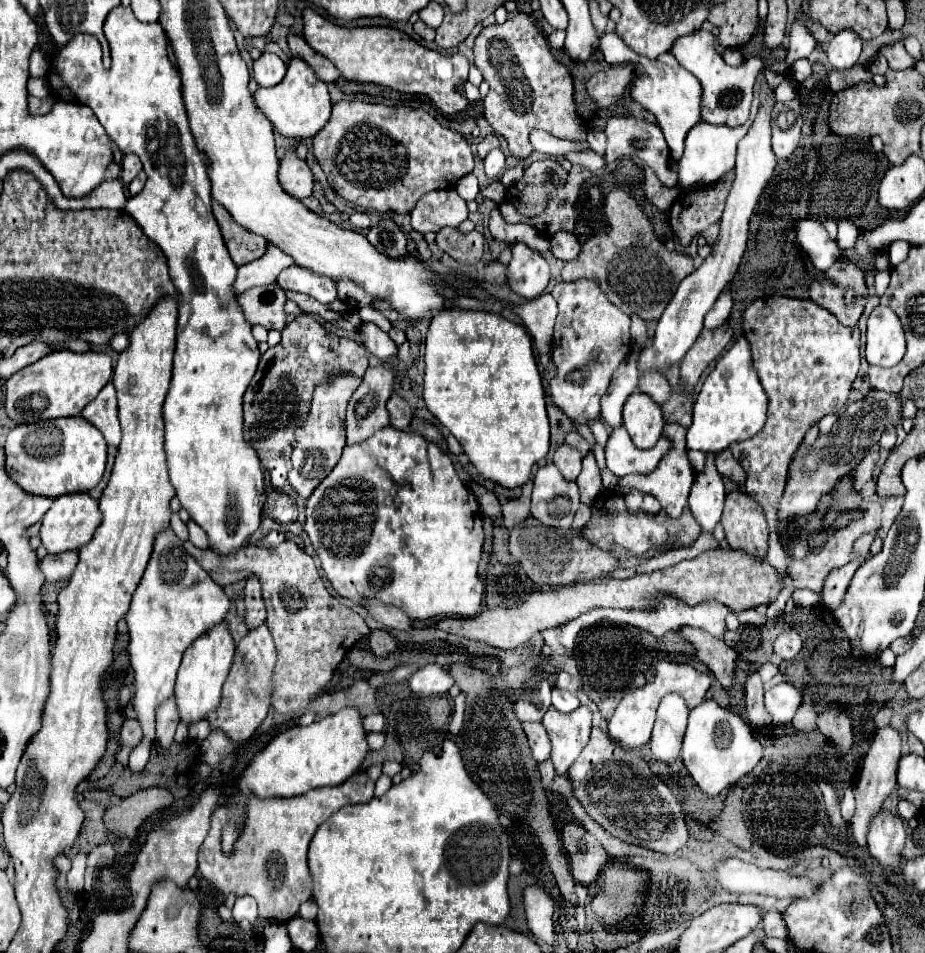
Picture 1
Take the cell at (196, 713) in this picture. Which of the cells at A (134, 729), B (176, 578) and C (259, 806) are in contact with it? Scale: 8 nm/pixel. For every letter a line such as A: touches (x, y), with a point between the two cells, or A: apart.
A: apart
B: touches (188, 647)
C: apart

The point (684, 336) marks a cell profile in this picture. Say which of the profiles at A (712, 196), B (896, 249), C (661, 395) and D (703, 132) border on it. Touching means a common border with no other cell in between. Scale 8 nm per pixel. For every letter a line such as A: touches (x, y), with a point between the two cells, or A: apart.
A: touches (727, 195)
B: apart
C: touches (652, 370)
D: touches (736, 150)

